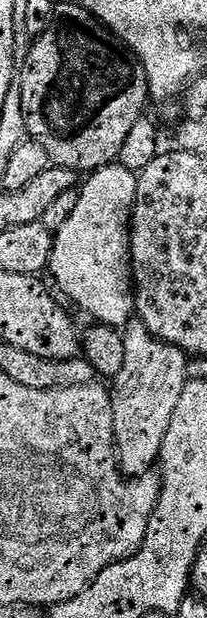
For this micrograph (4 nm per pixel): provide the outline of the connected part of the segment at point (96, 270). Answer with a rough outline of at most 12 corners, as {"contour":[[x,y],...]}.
{"contour":[[90,172],[54,232],[54,286],[100,324],[135,315],[137,175]]}

